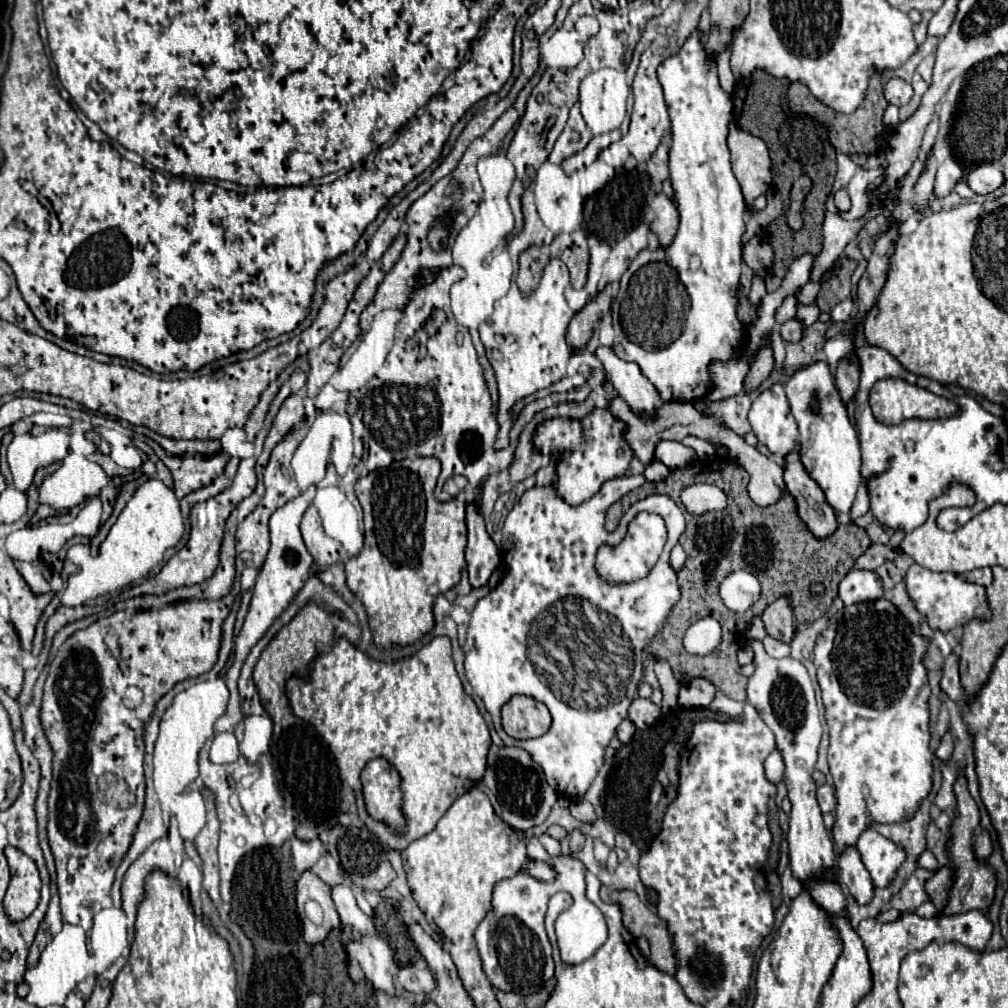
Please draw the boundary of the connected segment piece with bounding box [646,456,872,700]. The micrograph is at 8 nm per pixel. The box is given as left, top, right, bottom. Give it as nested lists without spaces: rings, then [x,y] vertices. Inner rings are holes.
[[[712,458],[712,460],[694,460],[692,464],[684,468],[676,468],[670,472],[670,476],[658,484],[654,484],[654,492],[668,494],[674,500],[680,500],[682,488],[686,484],[694,482],[706,482],[706,484],[716,484],[722,488],[728,496],[728,506],[726,510],[720,512],[706,512],[702,516],[688,516],[686,518],[686,532],[680,536],[680,546],[684,548],[686,556],[686,566],[678,572],[678,584],[682,590],[680,602],[672,608],[664,628],[652,638],[652,642],[646,646],[646,652],[656,658],[664,658],[674,676],[680,680],[680,676],[686,678],[706,678],[714,686],[718,686],[720,692],[730,696],[732,700],[746,700],[746,678],[738,674],[738,660],[736,652],[740,644],[744,642],[744,632],[746,624],[740,624],[742,618],[728,610],[718,594],[720,582],[732,572],[732,570],[752,570],[762,584],[768,584],[768,594],[782,594],[790,598],[790,608],[794,610],[796,624],[808,624],[822,618],[832,600],[838,594],[838,584],[840,584],[840,568],[842,576],[846,576],[854,562],[856,554],[864,554],[870,548],[870,538],[864,528],[860,528],[860,534],[856,534],[856,526],[850,524],[840,524],[840,528],[820,540],[812,532],[808,536],[808,526],[800,520],[796,512],[796,500],[790,494],[784,494],[774,506],[760,508],[756,506],[746,490],[748,484],[748,474],[738,462],[728,460],[728,458]],[[810,582],[824,582],[826,594],[822,598],[814,598],[810,594]],[[704,616],[714,616],[722,620],[722,642],[710,656],[686,656],[686,650],[682,646],[682,638],[686,628],[704,618]]]

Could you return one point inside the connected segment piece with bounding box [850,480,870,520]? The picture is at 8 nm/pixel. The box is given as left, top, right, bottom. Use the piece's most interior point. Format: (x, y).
(862, 503)

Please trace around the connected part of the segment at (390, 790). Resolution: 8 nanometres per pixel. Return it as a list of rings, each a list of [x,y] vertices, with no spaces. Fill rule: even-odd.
[[[376,758],[366,764],[362,772],[362,786],[370,814],[390,822],[390,826],[402,826],[400,778],[384,758]]]

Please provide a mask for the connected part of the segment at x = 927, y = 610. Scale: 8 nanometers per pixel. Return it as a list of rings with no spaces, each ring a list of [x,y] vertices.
[[[912,564],[906,572],[906,592],[914,602],[914,608],[926,616],[932,630],[950,632],[962,628],[972,620],[990,620],[990,608],[986,600],[986,588],[964,580],[954,572],[932,572],[918,564]]]

